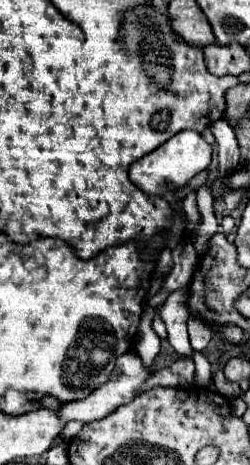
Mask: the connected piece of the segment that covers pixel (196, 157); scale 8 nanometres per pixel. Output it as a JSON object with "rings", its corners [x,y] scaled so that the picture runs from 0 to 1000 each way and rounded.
{"rings":[[[736,277],[736,282],[704,286],[688,299],[672,299],[656,312],[640,312],[624,325],[608,325],[584,338],[552,342],[520,359],[520,385],[576,415],[648,419],[648,415],[672,411],[664,394],[696,394],[712,406],[728,406],[736,398],[752,398],[752,389],[776,376],[824,368],[840,346],[848,346],[848,316],[808,299],[808,290],[792,282]]]}

